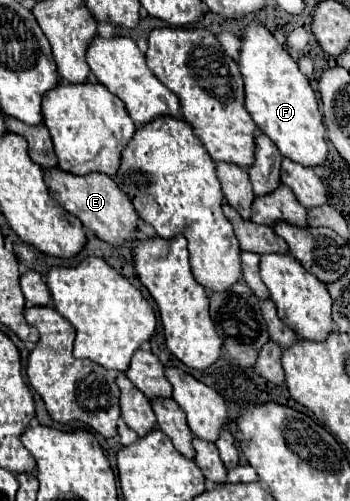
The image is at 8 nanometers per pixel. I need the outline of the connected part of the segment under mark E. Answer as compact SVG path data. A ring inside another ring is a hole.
M58 167L52 171L46 171L46 183L50 189L50 195L72 215L76 215L88 231L92 231L98 239L110 243L110 245L122 245L126 241L132 241L132 231L138 229L138 213L134 211L130 199L126 199L126 193L120 191L116 181L108 175L100 173L88 173L82 177L70 175L60 171Z

